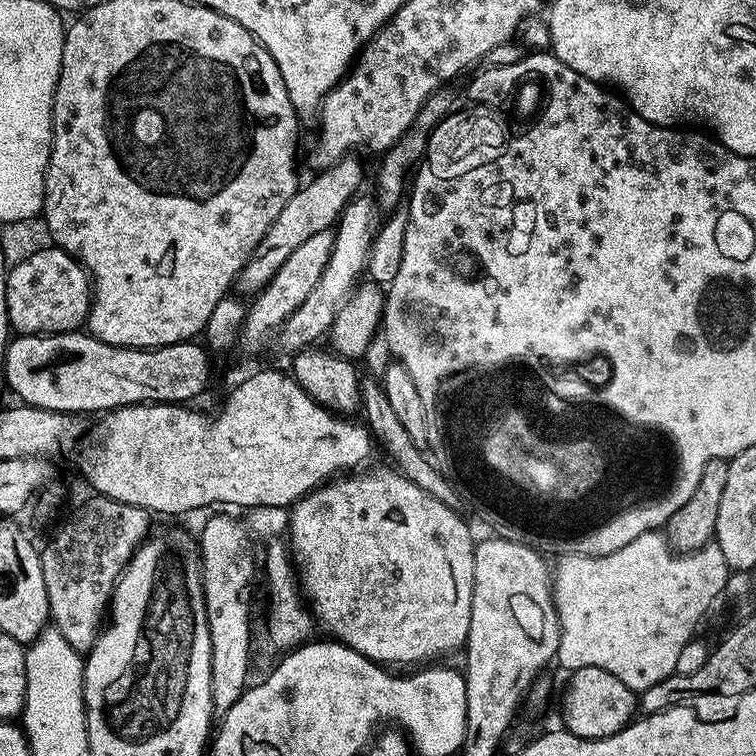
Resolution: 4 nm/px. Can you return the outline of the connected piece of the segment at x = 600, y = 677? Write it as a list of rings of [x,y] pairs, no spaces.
[[[594,666],[573,669],[562,700],[563,727],[587,740],[610,737],[631,723],[638,710],[638,696],[624,682]]]

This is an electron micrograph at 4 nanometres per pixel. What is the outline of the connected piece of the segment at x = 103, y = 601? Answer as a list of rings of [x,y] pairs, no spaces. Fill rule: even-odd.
[[[95,494],[89,497],[40,550],[51,623],[81,654],[86,654],[94,646],[120,575],[153,527],[153,517],[145,508],[114,502],[114,498]]]

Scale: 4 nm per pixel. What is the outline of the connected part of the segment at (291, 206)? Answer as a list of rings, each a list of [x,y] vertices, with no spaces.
[[[356,154],[341,156],[338,162],[334,162],[328,168],[319,169],[309,184],[301,183],[297,187],[290,202],[286,202],[278,218],[274,218],[270,230],[266,230],[262,242],[254,246],[246,266],[242,266],[242,270],[236,275],[234,288],[237,293],[255,294],[263,290],[270,278],[278,274],[282,262],[286,262],[286,258],[290,258],[290,254],[294,254],[294,250],[298,250],[302,242],[307,242],[314,234],[322,234],[322,230],[332,228],[339,221],[344,207],[351,200],[355,200],[363,189],[360,187],[364,184],[364,164],[360,159],[361,157]]]

